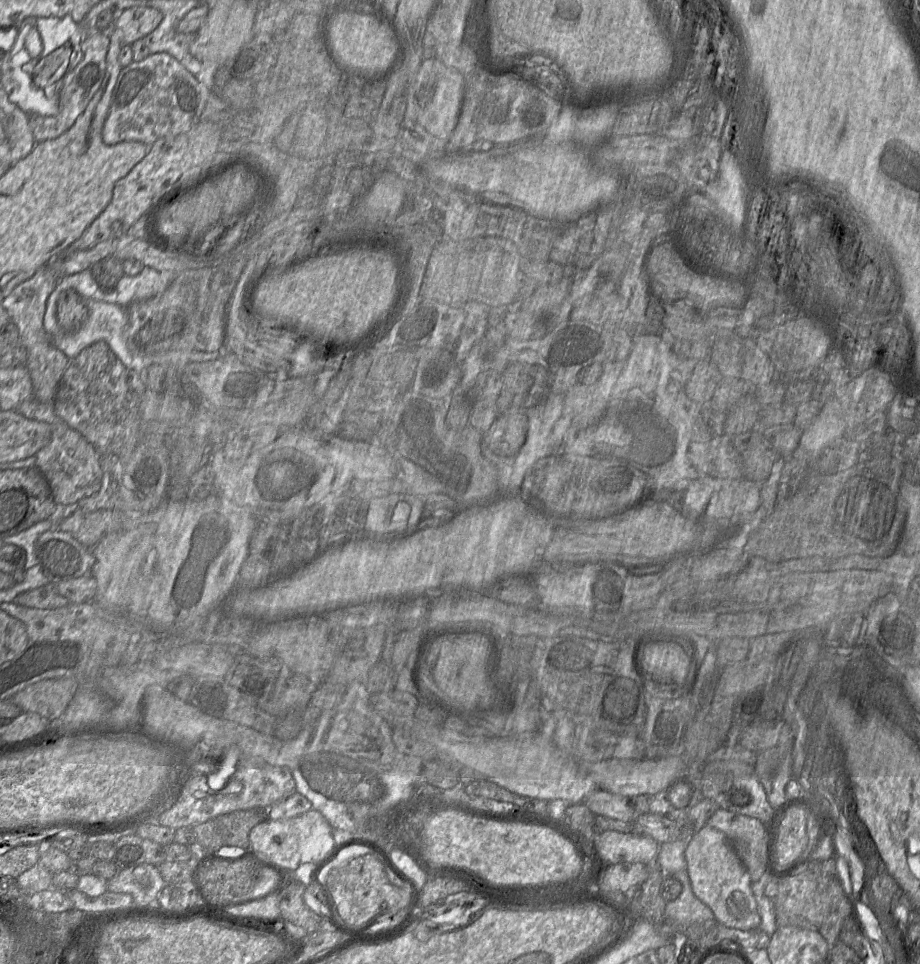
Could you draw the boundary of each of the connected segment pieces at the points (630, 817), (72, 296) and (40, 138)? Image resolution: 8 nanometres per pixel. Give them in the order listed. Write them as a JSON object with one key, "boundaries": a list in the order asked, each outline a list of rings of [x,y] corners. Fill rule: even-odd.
{"boundaries":[[[[604,789],[594,790],[580,803],[584,803],[594,815],[624,822],[634,822],[636,818],[635,810],[630,805],[630,798]]],[[[75,290],[62,291],[57,301],[57,322],[68,334],[76,334],[88,317],[86,300]]],[[[98,32],[84,38],[81,43],[83,59],[78,63],[75,69],[69,73],[64,81],[60,94],[57,95],[57,100],[59,101],[58,113],[54,116],[28,114],[30,128],[36,144],[59,137],[66,132],[84,112],[104,79],[108,48],[109,37],[107,33]]]]}

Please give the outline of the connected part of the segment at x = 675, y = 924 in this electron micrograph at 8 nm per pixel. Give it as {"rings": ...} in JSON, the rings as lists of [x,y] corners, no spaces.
{"rings":[[[687,869],[677,871],[673,877],[681,883],[682,891],[676,899],[666,902],[664,922],[659,926],[671,944],[688,943],[673,928],[686,928],[715,917],[712,910],[694,895]]]}

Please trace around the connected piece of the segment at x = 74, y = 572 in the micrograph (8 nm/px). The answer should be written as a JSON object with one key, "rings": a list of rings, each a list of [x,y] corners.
{"rings":[[[59,528],[40,535],[36,542],[36,555],[50,583],[91,574],[95,564],[91,548],[85,547]]]}

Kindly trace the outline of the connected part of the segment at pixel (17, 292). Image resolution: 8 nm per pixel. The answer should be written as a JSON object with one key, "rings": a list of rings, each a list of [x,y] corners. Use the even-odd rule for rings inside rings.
{"rings":[[[47,264],[42,265],[29,279],[16,286],[3,300],[3,307],[19,330],[20,344],[27,352],[26,367],[33,385],[33,396],[41,403],[53,403],[58,384],[70,360],[51,342],[44,328],[47,300],[58,284]]]}

